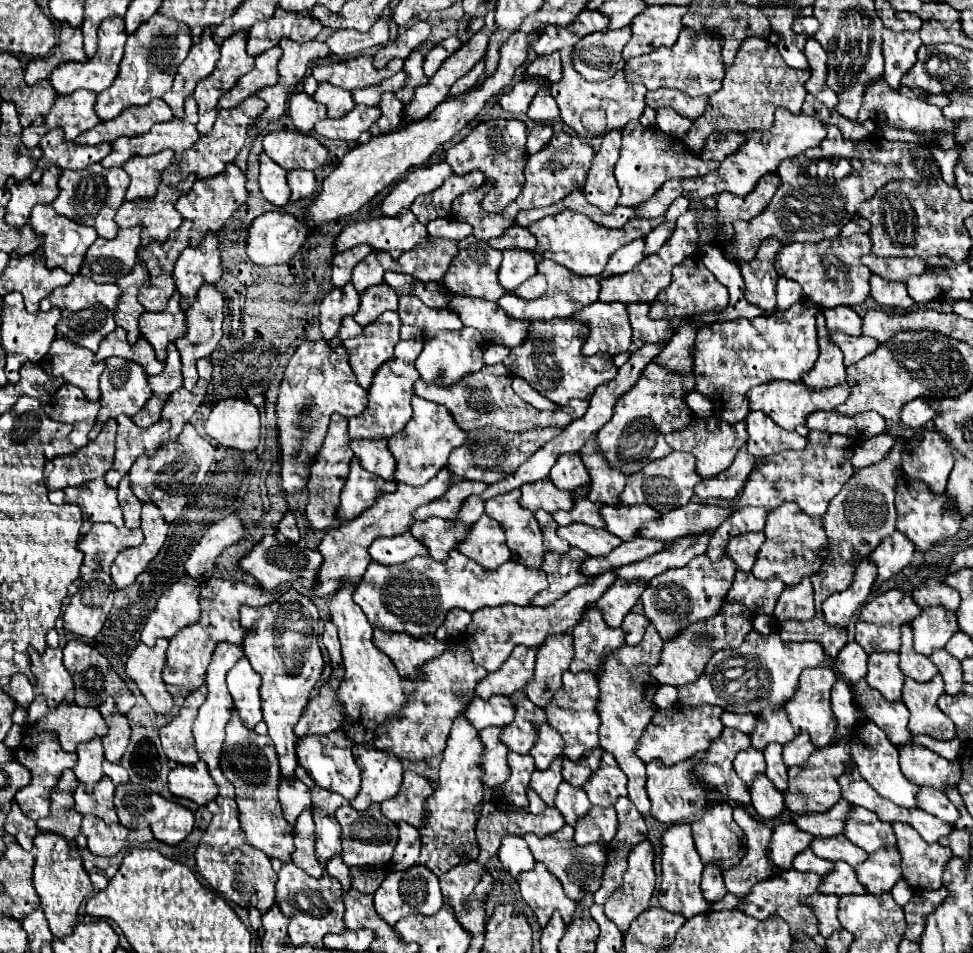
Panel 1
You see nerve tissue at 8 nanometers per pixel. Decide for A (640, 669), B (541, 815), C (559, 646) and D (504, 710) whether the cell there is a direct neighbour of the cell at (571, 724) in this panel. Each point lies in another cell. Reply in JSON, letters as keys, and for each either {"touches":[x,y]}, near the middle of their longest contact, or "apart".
{"A":{"touches":[598,714]},"B":"apart","C":{"touches":[558,689]},"D":"apart"}

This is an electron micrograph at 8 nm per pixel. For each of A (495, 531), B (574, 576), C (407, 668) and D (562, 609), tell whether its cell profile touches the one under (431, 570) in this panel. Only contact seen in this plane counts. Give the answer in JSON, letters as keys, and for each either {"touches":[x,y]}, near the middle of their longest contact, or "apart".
{"A":{"touches":[480,563]},"B":{"touches":[546,585]},"C":{"touches":[402,631]},"D":{"touches":[501,604]}}

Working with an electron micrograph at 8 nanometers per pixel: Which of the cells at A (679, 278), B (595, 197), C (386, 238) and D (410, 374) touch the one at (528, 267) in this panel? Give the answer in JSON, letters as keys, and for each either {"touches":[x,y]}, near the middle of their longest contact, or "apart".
{"A":"apart","B":"apart","C":"apart","D":"apart"}

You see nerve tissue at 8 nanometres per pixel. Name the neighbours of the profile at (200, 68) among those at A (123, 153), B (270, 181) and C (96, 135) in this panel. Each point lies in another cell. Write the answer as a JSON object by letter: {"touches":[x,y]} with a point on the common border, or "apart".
{"A":{"touches":[184,108]},"B":"apart","C":{"touches":[168,105]}}

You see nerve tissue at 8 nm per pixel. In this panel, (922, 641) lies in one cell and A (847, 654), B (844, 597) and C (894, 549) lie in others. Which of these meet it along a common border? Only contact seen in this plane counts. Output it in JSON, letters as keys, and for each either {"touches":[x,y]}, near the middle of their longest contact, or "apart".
{"A":"apart","B":"apart","C":"apart"}

